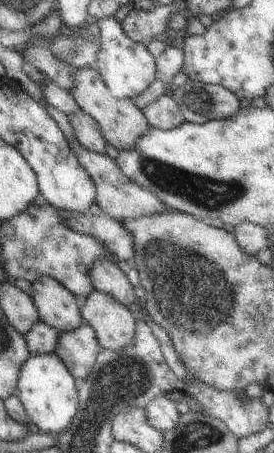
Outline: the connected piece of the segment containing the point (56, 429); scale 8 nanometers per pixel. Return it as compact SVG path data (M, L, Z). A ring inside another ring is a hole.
M56 353L34 354L22 364L18 376L17 395L26 409L30 423L41 433L60 436L70 426L78 408L77 382Z

